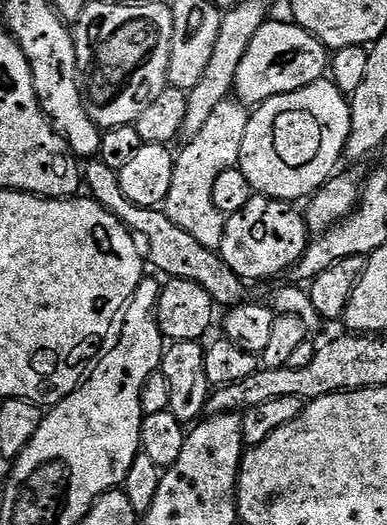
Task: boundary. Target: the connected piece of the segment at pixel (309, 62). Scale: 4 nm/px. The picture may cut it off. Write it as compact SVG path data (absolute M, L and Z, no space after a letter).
M270 20L255 32L255 40L247 44L247 52L235 72L232 93L244 106L256 108L275 96L290 94L322 81L326 77L330 57L327 47L296 22Z

